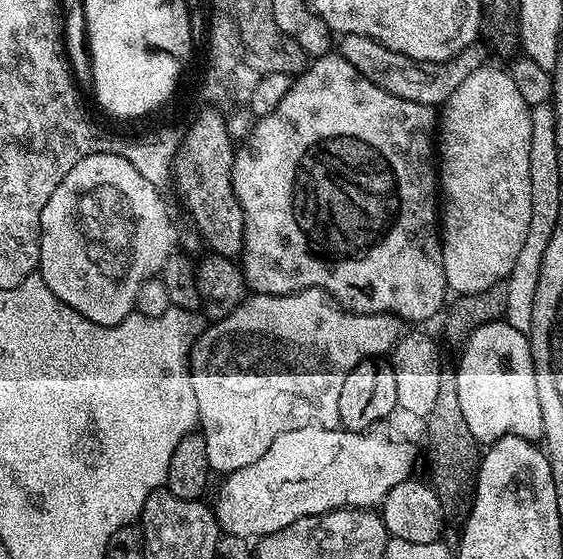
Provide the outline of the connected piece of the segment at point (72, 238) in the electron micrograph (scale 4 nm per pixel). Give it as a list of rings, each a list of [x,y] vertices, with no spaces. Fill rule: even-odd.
[[[97,152],[83,156],[72,170],[68,170],[64,182],[56,186],[48,206],[44,206],[40,218],[40,254],[37,271],[42,280],[72,310],[84,314],[97,324],[112,326],[135,311],[136,293],[144,282],[155,279],[161,273],[164,262],[174,255],[174,220],[162,201],[163,193],[152,182],[140,175],[123,156]]]

